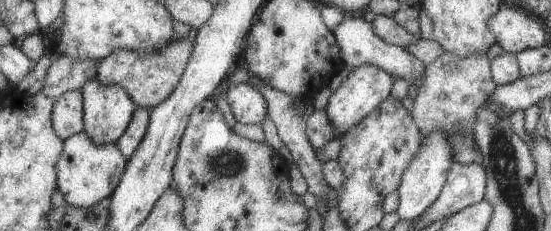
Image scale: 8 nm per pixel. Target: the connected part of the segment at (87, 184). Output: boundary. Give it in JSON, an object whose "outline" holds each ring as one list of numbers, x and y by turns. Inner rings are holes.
{"outline":[[84,130,65,140,65,148,58,163,59,189,70,205,79,208,96,205,115,193,128,162,118,143,97,144]]}

